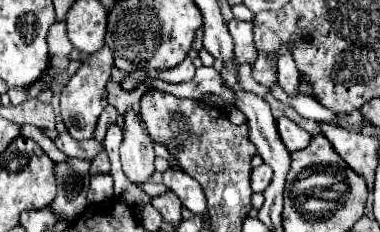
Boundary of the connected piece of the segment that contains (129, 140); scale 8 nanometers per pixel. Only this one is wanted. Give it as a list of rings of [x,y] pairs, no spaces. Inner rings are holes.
[[[130,108],[126,112],[124,140],[120,146],[122,170],[132,184],[146,184],[154,174],[154,148],[148,132],[142,128],[138,114]]]

